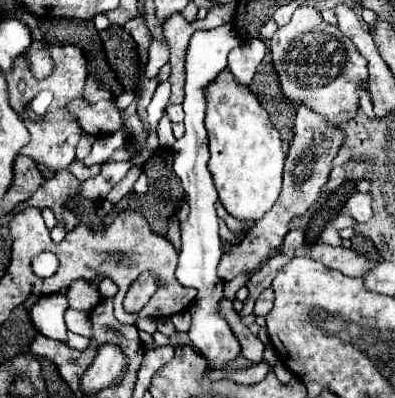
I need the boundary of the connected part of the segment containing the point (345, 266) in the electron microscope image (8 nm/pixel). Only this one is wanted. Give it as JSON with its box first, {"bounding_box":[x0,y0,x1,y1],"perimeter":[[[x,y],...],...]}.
{"bounding_box":[310,244,368,278],"perimeter":[[[314,244],[310,248],[310,256],[316,262],[322,262],[328,268],[340,270],[346,276],[360,278],[368,270],[368,258],[362,254],[356,254],[350,248],[334,248],[328,244]]]}

